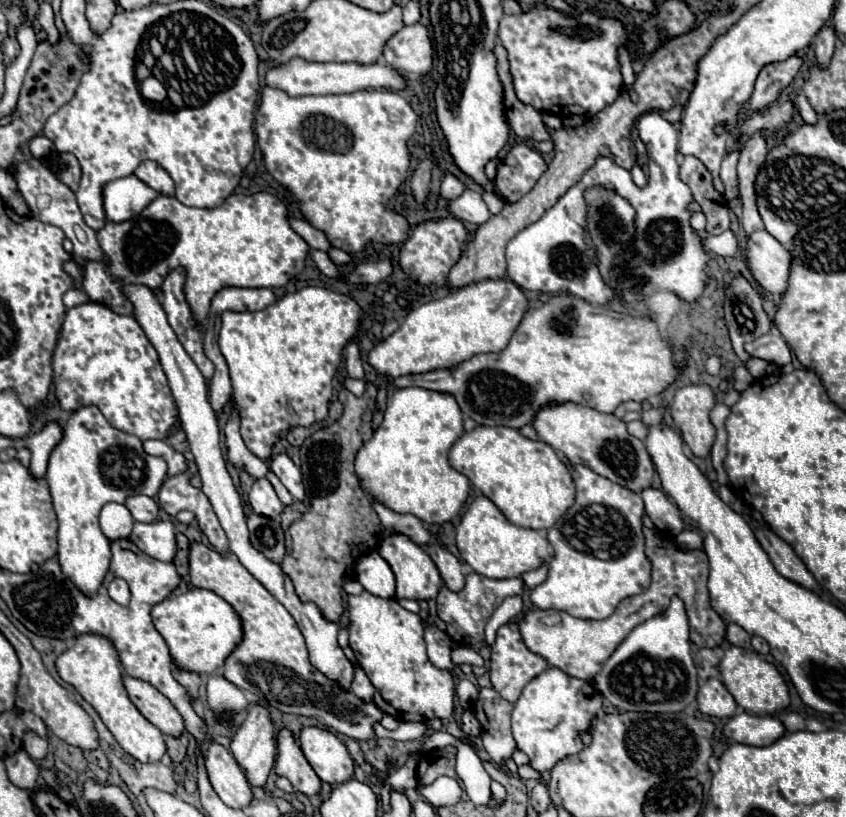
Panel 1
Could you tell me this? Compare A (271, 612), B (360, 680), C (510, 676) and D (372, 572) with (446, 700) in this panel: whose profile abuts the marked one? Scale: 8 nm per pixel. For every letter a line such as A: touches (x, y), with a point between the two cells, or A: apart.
A: touches (378, 707)
B: touches (369, 680)
C: apart
D: touches (377, 595)

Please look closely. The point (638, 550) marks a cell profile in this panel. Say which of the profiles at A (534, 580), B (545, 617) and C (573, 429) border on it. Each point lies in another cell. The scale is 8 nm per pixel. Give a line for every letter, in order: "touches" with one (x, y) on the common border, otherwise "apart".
A: touches (546, 576)
B: touches (620, 602)
C: touches (607, 478)

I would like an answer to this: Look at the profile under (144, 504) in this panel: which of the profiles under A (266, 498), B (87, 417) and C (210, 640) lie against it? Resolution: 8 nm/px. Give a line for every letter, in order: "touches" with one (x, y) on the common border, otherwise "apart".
A: apart
B: touches (139, 495)
C: apart

